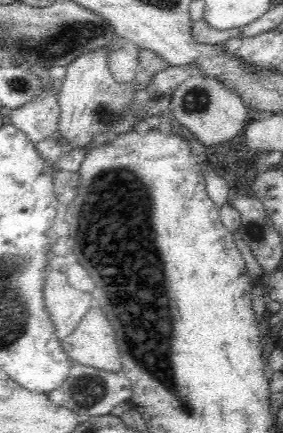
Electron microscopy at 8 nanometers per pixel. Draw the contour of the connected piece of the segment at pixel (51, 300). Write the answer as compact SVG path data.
M52 270L44 279L44 305L55 327L56 337L67 338L91 308L92 296L69 284L65 270Z

